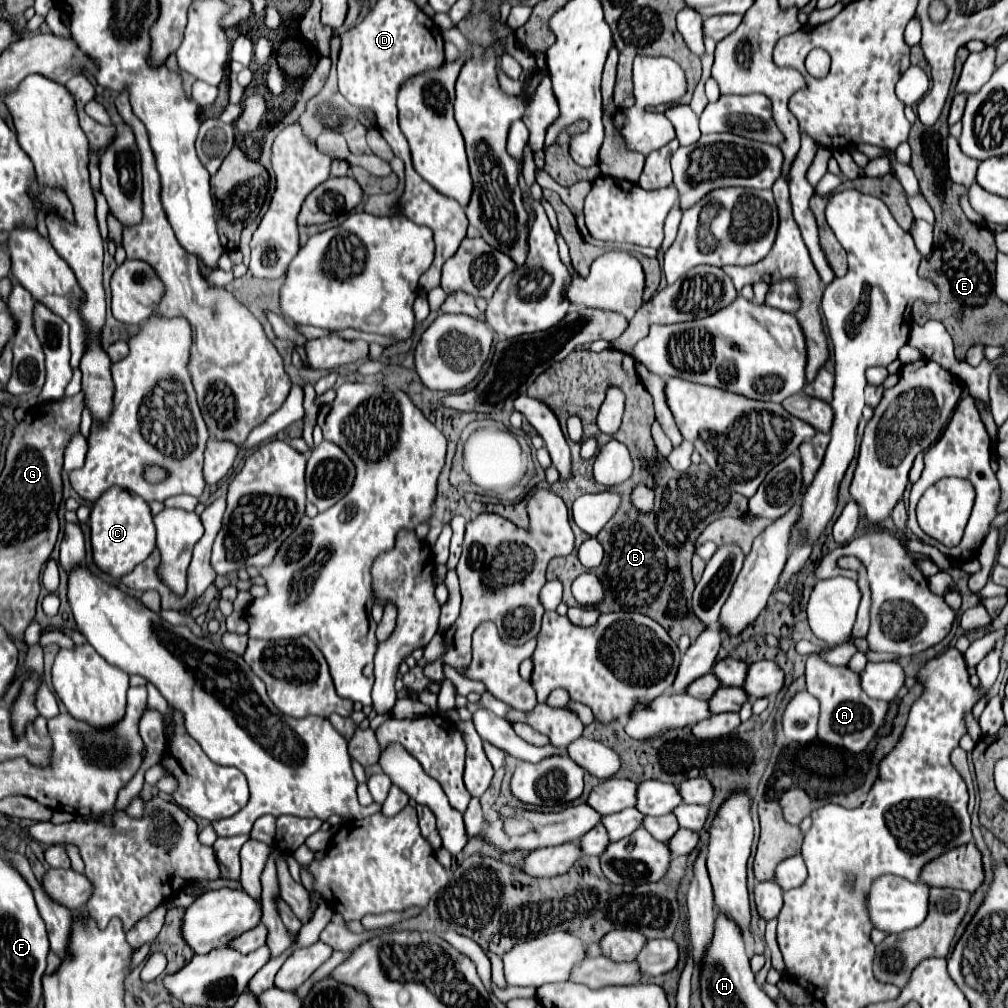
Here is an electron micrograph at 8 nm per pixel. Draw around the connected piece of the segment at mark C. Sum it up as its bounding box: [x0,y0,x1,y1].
[89,487,155,579]

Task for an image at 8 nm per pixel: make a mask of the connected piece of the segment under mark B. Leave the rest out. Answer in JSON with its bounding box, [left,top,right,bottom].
[527,349,747,641]

